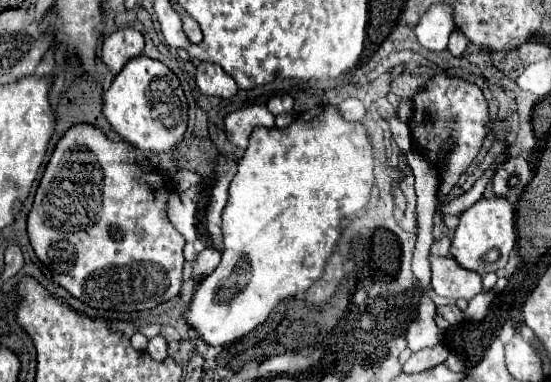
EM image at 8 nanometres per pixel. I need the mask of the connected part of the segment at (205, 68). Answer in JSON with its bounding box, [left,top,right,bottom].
[195,63,239,99]

